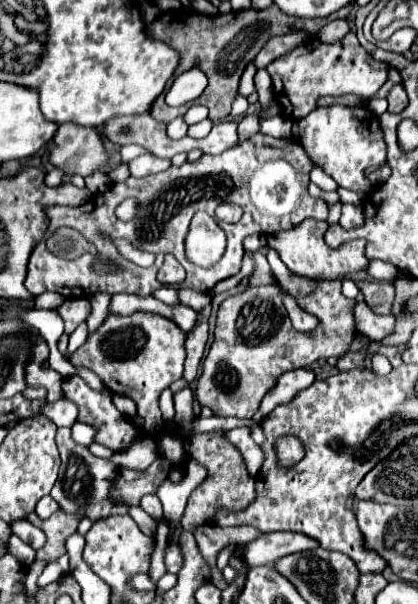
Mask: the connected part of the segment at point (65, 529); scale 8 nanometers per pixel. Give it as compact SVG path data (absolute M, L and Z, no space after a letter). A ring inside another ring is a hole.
M61 508L47 520L41 520L35 512L29 514L29 522L35 524L37 528L41 528L47 536L47 542L45 546L37 552L37 560L45 560L45 562L53 562L57 560L59 556L65 554L65 540L77 530L79 522L83 520L81 518L83 514L77 512L77 514L67 514L63 512Z

